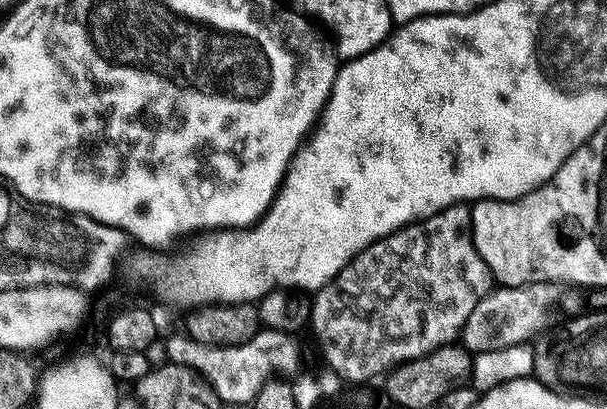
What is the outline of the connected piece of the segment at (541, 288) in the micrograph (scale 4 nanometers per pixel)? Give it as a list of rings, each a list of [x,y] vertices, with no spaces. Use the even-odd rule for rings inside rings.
[[[551,282],[497,287],[470,312],[460,337],[461,343],[466,350],[477,354],[531,341],[547,327],[550,314],[560,302],[560,290],[557,283]]]

